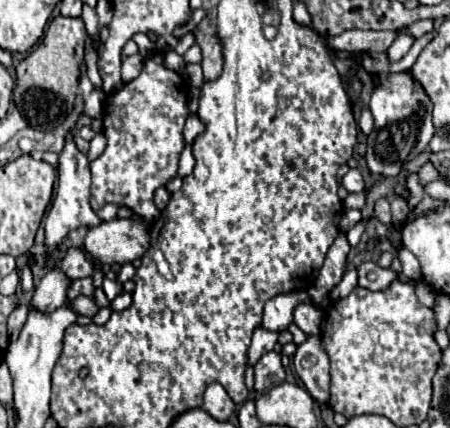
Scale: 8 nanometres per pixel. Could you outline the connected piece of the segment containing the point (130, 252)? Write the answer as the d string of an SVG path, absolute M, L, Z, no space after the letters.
M113 219L113 221L103 221L99 227L91 227L87 231L85 237L85 245L87 253L93 255L93 259L101 261L103 265L125 265L131 263L139 257L143 257L143 253L149 249L149 231L147 225L141 221L133 221L133 219Z

